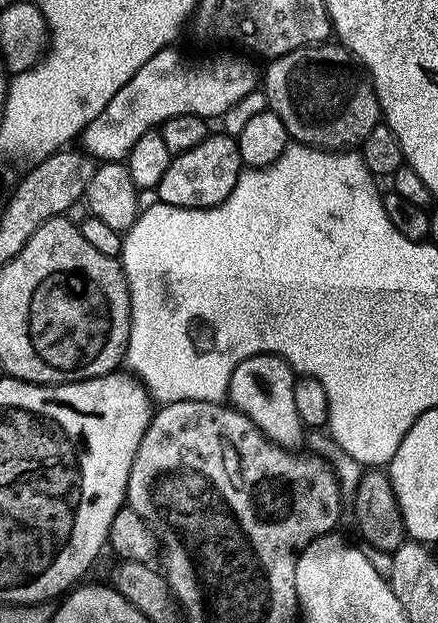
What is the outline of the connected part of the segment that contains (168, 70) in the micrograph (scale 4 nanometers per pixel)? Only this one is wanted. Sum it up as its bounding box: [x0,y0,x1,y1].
[79,46,259,163]

